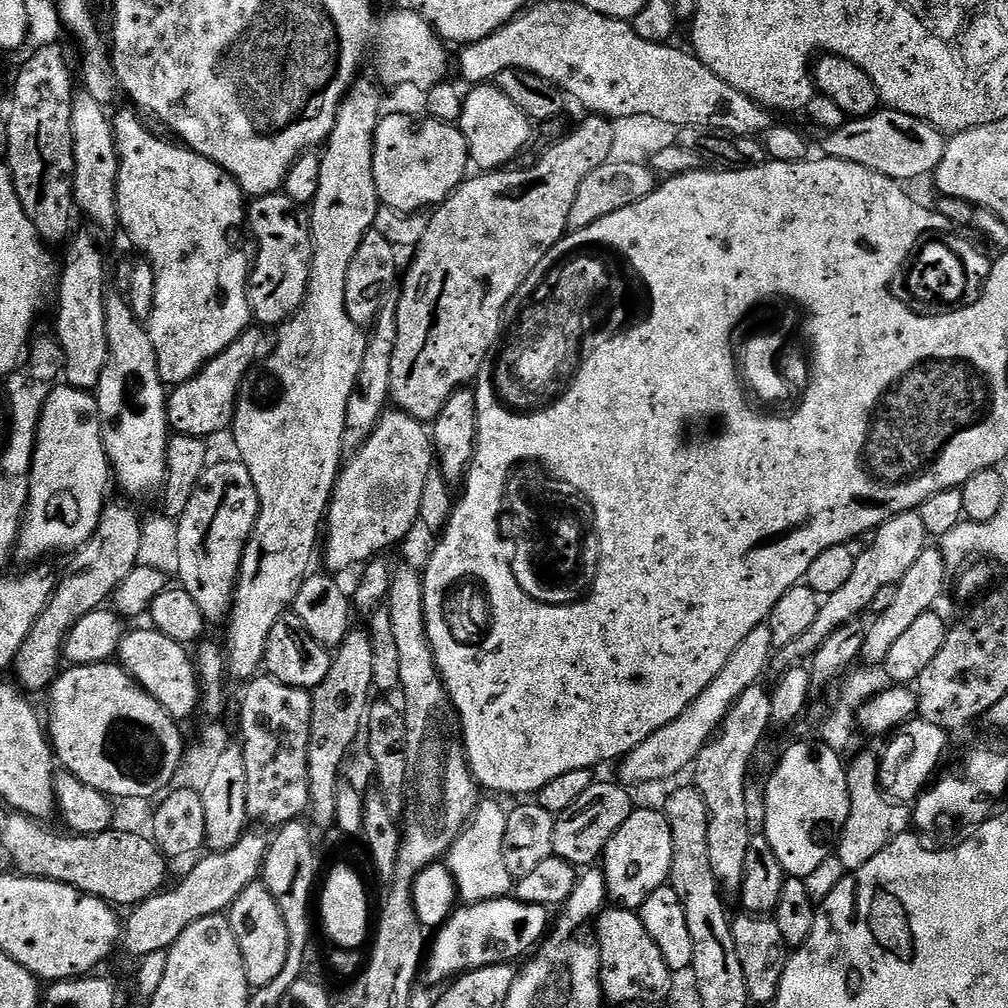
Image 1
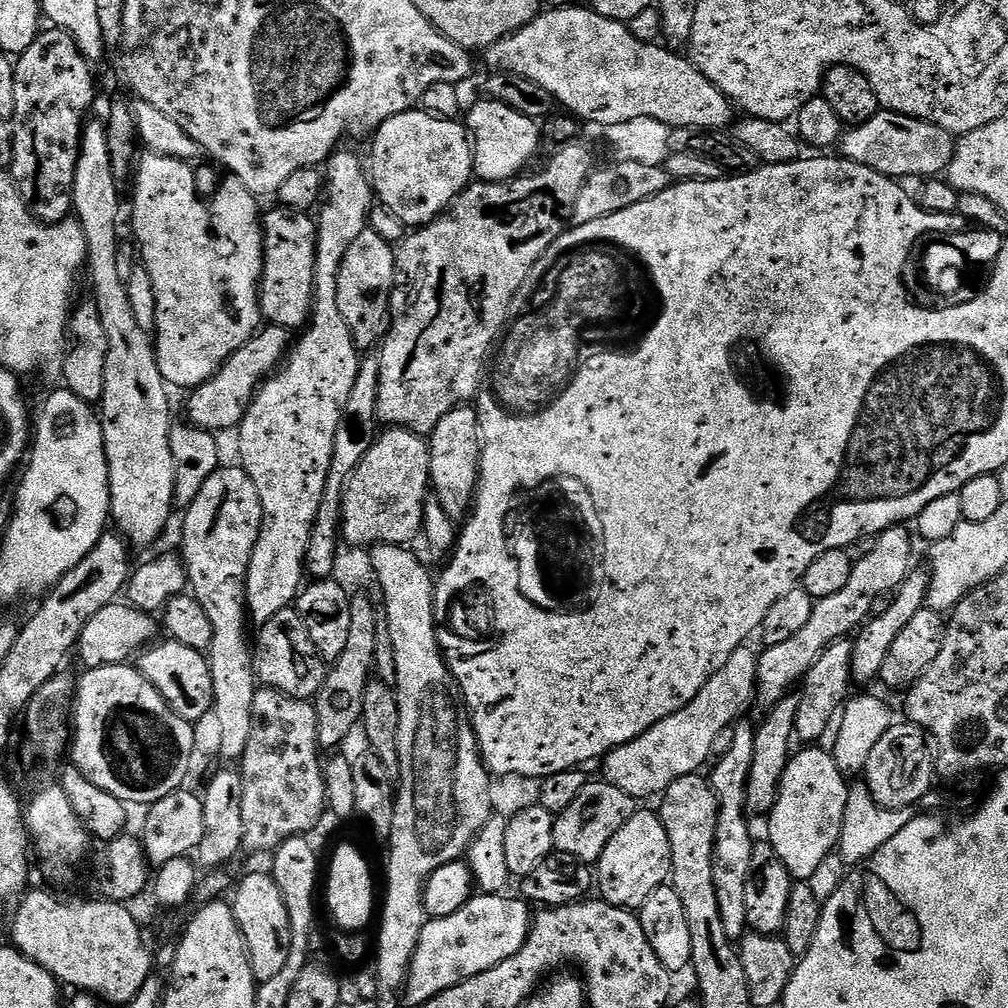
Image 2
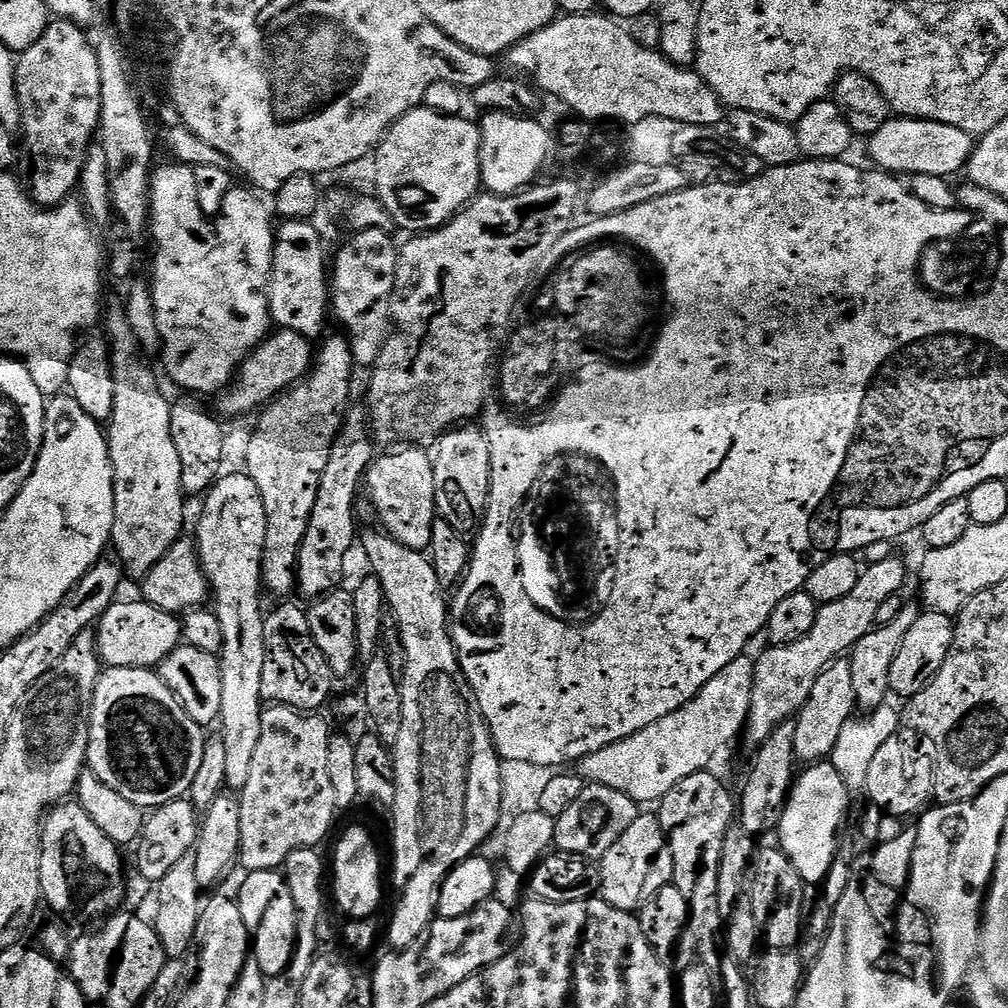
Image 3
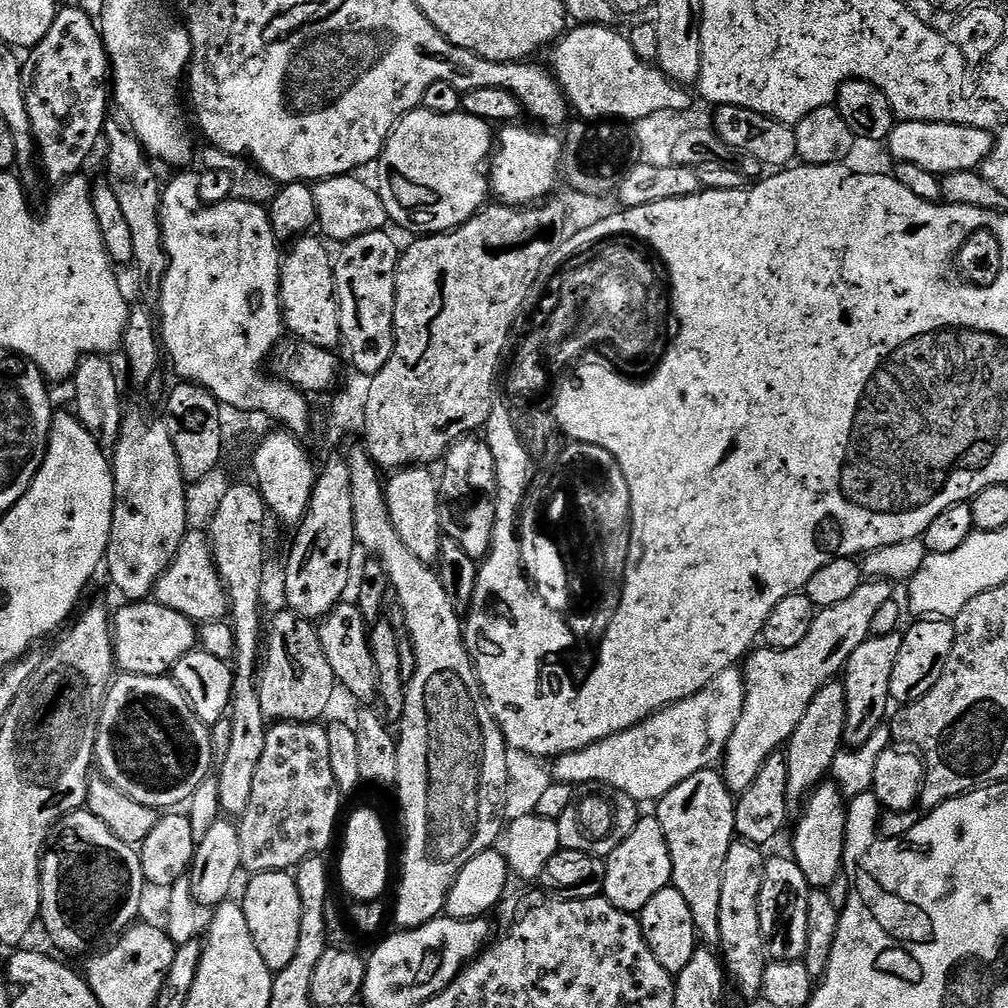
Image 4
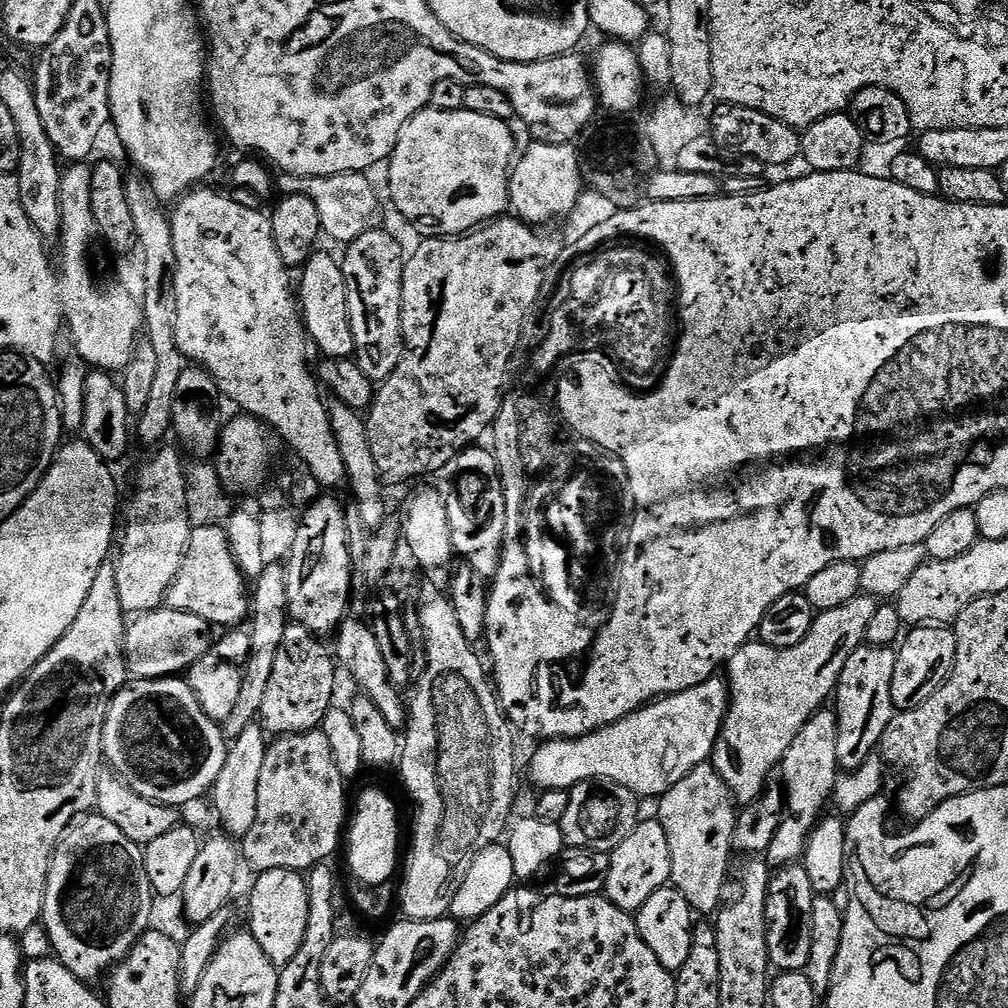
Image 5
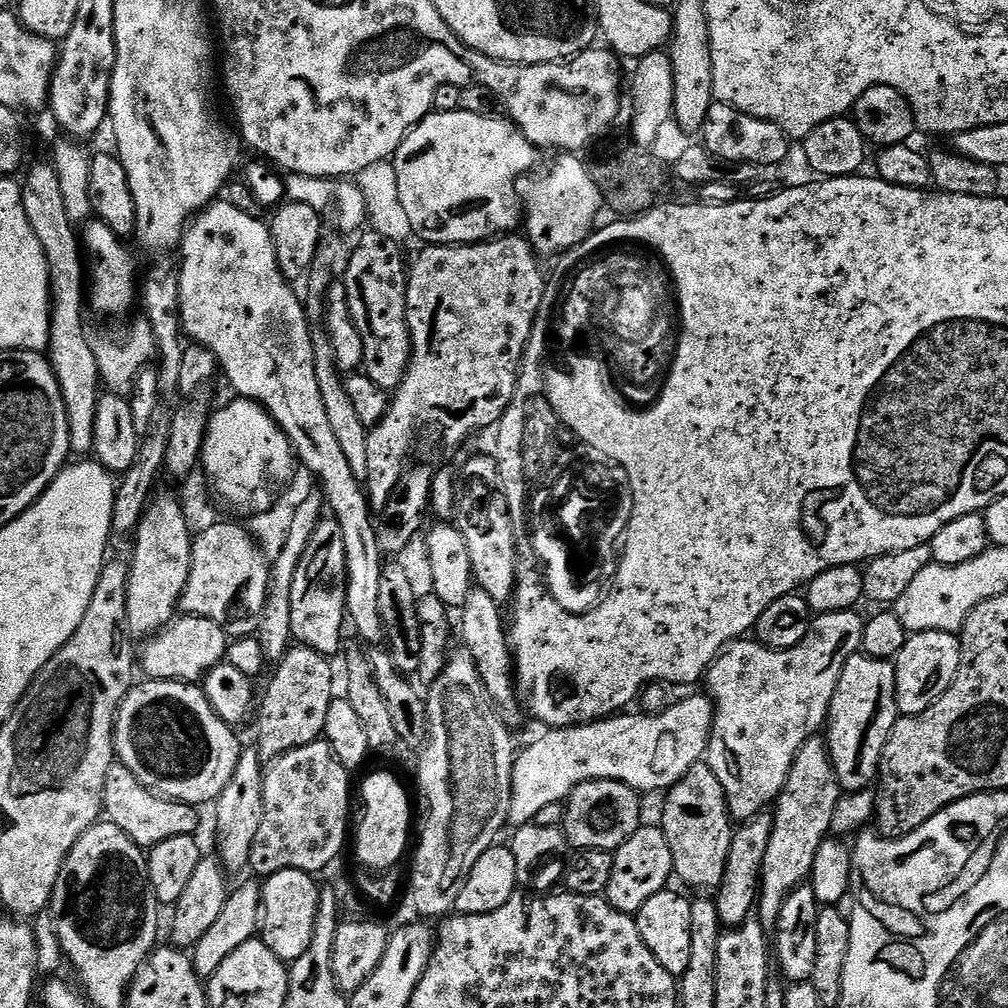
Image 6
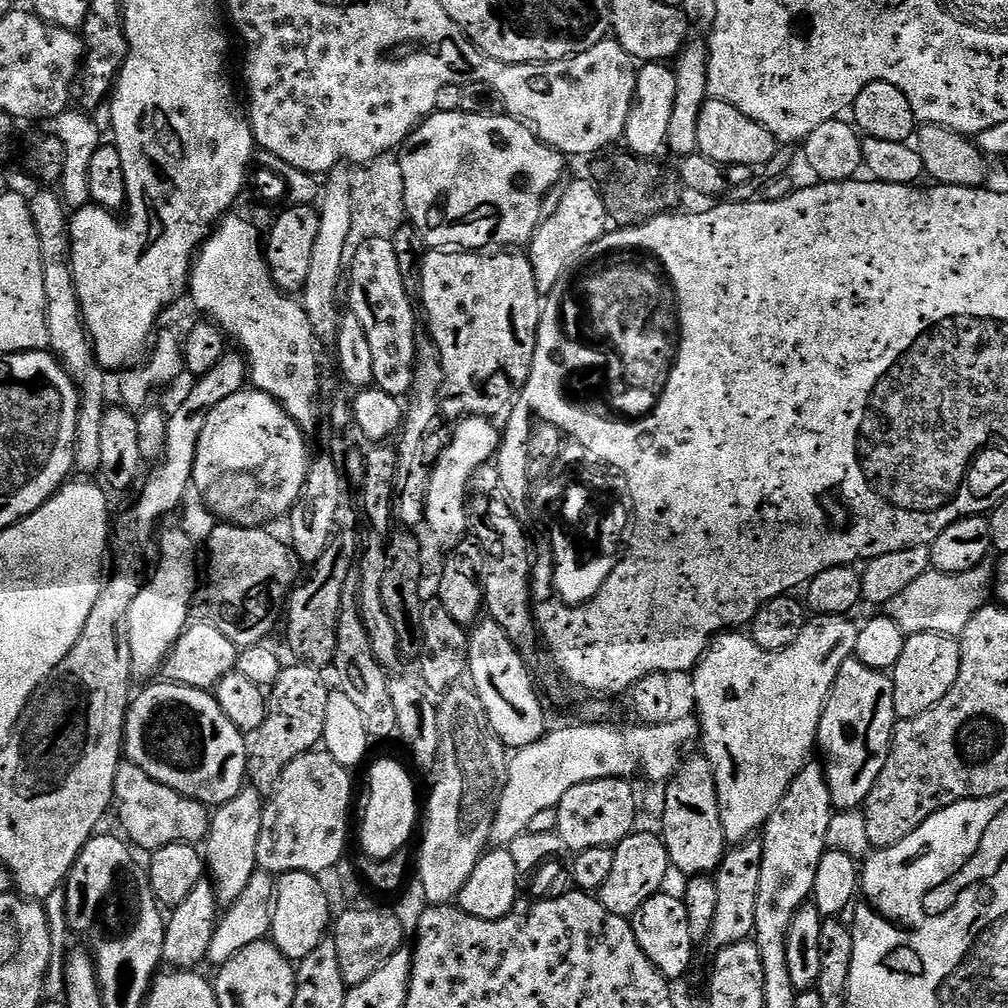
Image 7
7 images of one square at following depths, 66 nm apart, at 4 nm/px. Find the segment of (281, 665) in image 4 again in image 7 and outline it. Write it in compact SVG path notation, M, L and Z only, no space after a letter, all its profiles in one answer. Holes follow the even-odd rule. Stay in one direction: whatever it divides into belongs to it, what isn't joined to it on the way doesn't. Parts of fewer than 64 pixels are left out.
M295 662L289 666L281 667L280 677L273 682L270 691L267 693L268 709L262 726L251 737L248 745L248 774L247 783L257 788L262 794L271 793L282 776L282 770L294 762L302 754L313 751L323 741L326 730L326 702L330 685L324 681L324 676L319 667L307 662Z

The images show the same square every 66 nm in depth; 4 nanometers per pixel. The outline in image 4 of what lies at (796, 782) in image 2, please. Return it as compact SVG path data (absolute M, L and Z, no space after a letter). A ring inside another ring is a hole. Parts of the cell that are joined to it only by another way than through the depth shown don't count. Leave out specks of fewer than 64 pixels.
M824 782L819 785L807 797L808 805L796 824L796 833L792 836L792 849L790 855L796 861L796 865L806 874L806 882L809 889L827 890L836 876L841 875L840 863L845 863L844 835L846 834L846 822L848 810L845 797L839 787L832 782Z

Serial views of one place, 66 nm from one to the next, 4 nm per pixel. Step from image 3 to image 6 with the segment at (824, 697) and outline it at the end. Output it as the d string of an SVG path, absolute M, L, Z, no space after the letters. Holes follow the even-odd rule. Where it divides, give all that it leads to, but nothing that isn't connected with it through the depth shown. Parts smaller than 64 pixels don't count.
M814 735L798 750L786 786L774 805L774 834L770 834L770 847L762 862L758 893L758 919L764 929L775 929L786 898L811 877L814 858L832 832L834 806L838 806L841 795L827 739Z

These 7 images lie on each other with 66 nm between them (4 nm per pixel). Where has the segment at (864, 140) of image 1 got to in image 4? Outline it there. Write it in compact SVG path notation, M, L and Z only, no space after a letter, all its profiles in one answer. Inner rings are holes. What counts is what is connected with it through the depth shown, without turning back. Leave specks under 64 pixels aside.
M905 120L892 129L886 143L893 161L913 163L932 172L936 177L943 178L962 170L977 171L984 159L992 153L994 136L991 131L976 129L970 125Z

